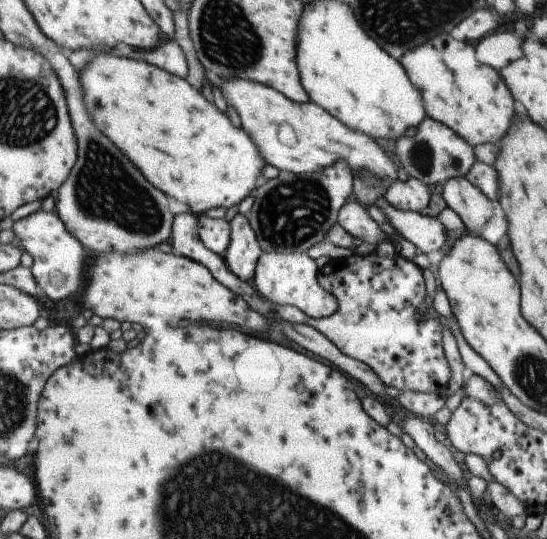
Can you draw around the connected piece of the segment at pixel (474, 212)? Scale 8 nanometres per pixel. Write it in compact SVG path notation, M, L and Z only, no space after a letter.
M464 176L447 179L442 185L441 195L446 207L457 214L466 231L473 231L478 235L491 217L491 201L485 199L483 193L471 185Z

